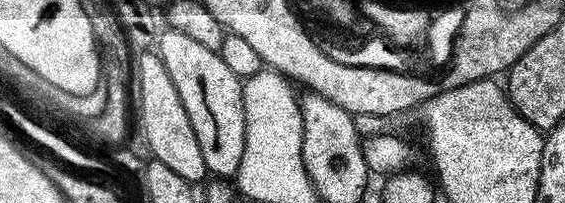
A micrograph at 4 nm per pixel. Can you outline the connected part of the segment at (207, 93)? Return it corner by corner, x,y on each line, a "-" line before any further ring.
163,29
156,38
156,53
164,60
176,92
180,92
180,104
184,104
184,112
188,112
188,120
192,120
192,132
196,132
207,171
218,180
233,179
240,160
244,160
246,143
242,82
228,69
228,64
224,64
217,50
209,50
197,40
184,36
184,32

